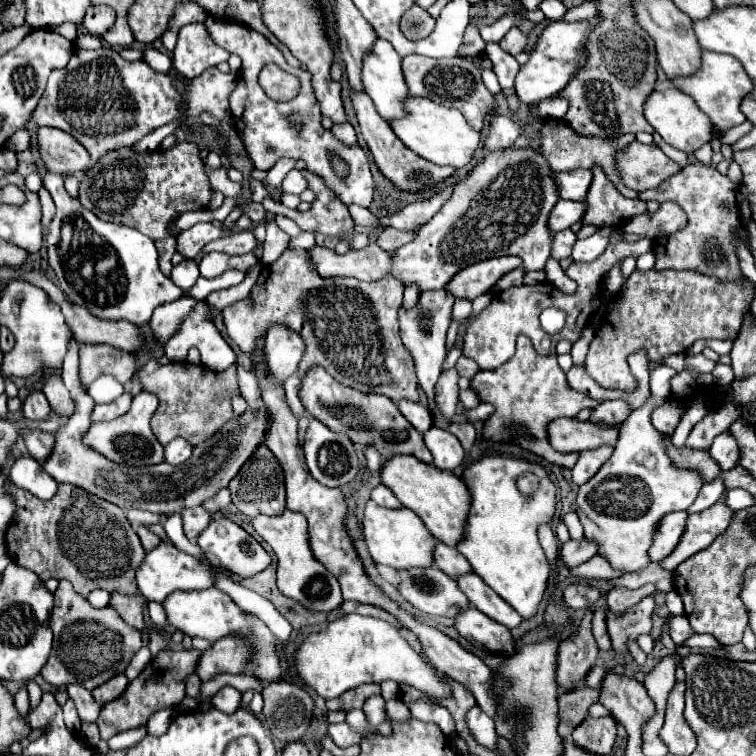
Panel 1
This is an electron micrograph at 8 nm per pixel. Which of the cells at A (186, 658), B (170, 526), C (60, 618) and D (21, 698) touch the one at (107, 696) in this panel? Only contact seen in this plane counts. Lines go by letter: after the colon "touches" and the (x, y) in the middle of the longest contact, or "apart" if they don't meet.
A: touches (119, 696)
B: apart
C: touches (107, 681)
D: apart

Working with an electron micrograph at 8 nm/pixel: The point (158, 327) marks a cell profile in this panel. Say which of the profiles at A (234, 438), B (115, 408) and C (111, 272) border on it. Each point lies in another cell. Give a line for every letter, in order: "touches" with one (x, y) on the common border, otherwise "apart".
A: apart
B: apart
C: touches (170, 302)

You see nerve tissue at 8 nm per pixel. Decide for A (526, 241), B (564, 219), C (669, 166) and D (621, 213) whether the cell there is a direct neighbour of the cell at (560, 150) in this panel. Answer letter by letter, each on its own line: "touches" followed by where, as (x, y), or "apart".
A: touches (546, 160)
B: apart
C: touches (620, 171)
D: touches (613, 182)

